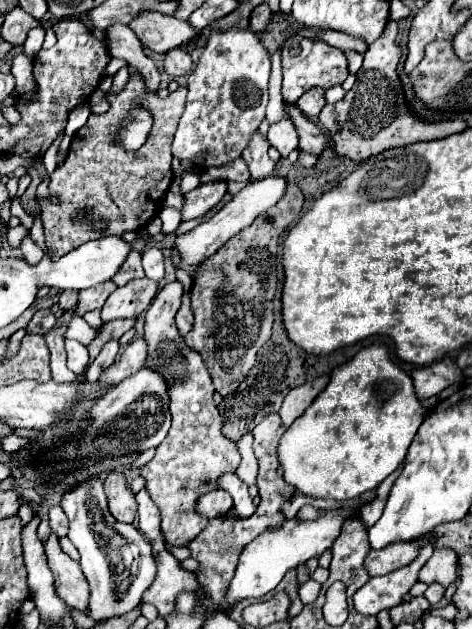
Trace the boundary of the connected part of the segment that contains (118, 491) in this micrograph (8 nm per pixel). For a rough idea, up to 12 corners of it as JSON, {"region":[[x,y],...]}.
{"region":[[109,472],[105,494],[115,520],[131,524],[137,502],[125,474]]}

